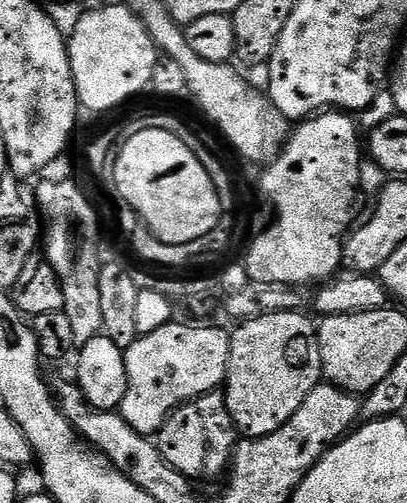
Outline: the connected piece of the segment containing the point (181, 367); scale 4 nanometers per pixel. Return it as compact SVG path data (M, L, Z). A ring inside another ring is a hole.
M171 322L151 332L143 332L134 338L139 340L132 341L130 349L125 349L127 392L120 405L120 414L130 424L146 430L157 430L179 404L202 396L205 392L215 391L225 381L226 367L230 361L231 333L214 324L206 324L210 322L194 323L198 324Z

